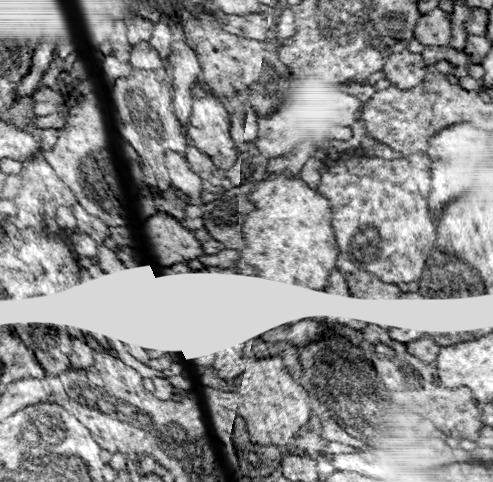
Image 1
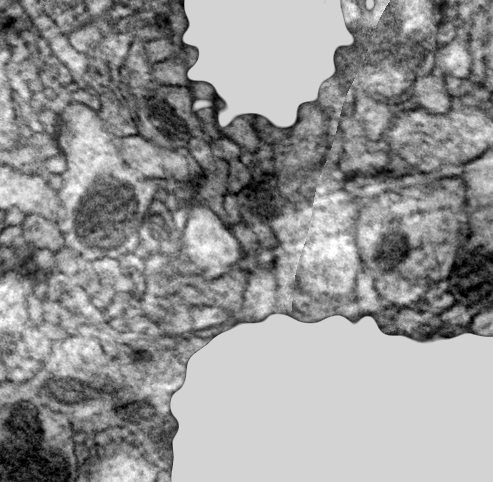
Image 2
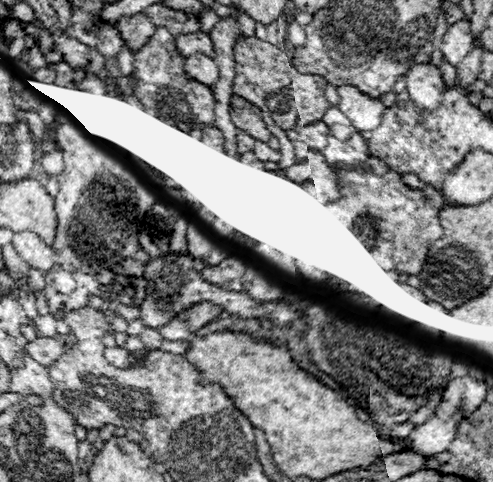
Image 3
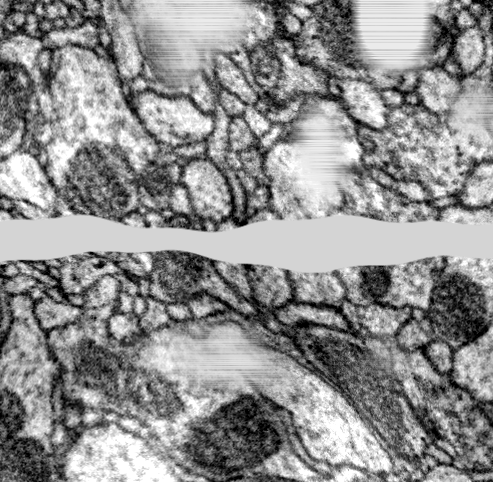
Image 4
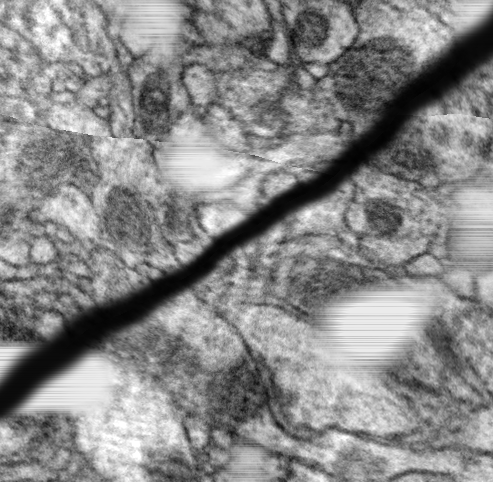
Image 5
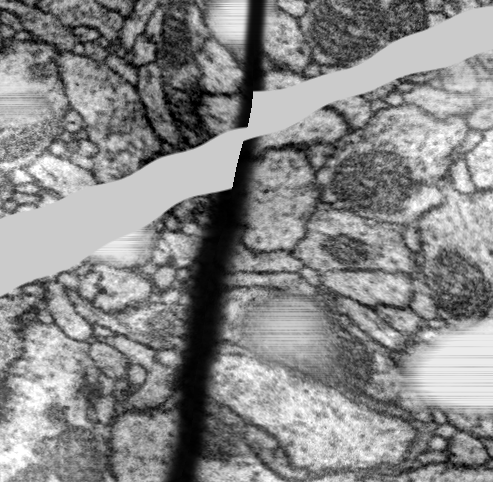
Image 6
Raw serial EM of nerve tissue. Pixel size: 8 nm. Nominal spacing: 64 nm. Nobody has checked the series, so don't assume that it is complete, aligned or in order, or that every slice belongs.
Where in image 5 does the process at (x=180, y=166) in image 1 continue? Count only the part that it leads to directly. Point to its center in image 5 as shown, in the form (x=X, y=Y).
(x=185, y=133)

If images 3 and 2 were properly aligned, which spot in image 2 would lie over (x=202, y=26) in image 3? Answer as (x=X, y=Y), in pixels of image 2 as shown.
(x=173, y=31)

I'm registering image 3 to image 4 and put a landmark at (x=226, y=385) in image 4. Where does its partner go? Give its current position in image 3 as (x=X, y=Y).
(x=212, y=397)

